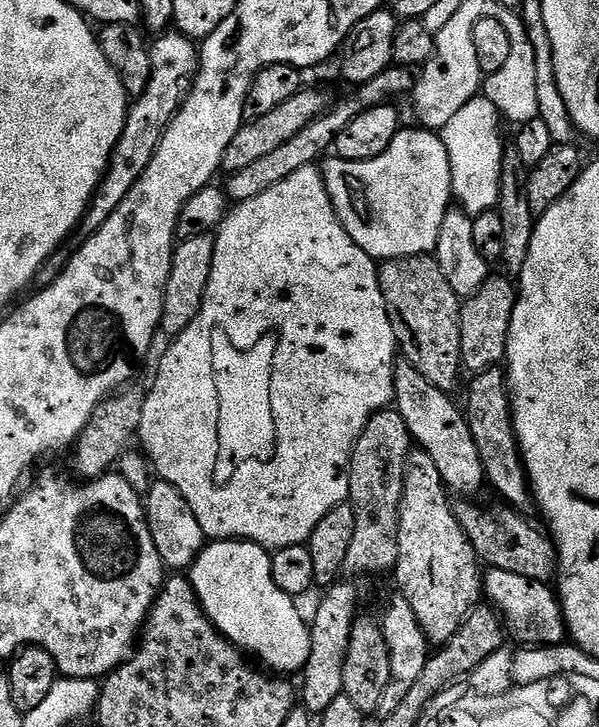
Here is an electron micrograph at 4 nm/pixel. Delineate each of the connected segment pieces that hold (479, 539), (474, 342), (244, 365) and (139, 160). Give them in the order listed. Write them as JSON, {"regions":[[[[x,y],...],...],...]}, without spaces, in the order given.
{"regions":[[[[460,502],[454,511],[464,533],[470,538],[477,557],[488,568],[510,570],[510,574],[522,574],[522,578],[534,578],[534,582],[551,585],[556,575],[556,545],[543,531],[532,525],[529,517],[507,506],[479,508],[476,502]]],[[[489,275],[488,281],[482,286],[482,290],[478,290],[478,294],[467,297],[460,310],[460,333],[462,334],[460,362],[467,371],[469,368],[469,373],[472,374],[485,372],[487,368],[497,367],[508,355],[508,335],[510,334],[510,322],[514,314],[518,288],[507,275],[499,275]]],[[[316,166],[298,170],[298,174],[290,174],[290,178],[278,182],[278,186],[265,190],[263,194],[258,194],[258,198],[250,198],[250,202],[235,205],[224,217],[215,237],[214,266],[210,270],[210,282],[206,286],[206,294],[202,298],[202,310],[198,314],[198,318],[194,318],[194,322],[190,322],[190,326],[186,326],[186,330],[182,330],[182,334],[169,343],[172,345],[165,350],[164,357],[161,358],[160,365],[156,368],[156,381],[153,382],[152,389],[147,389],[144,398],[138,440],[144,443],[144,448],[148,451],[153,466],[156,467],[157,473],[155,475],[159,479],[170,482],[170,486],[174,486],[182,494],[182,498],[186,498],[194,518],[198,518],[198,526],[202,526],[205,537],[212,540],[249,540],[255,544],[261,544],[269,550],[304,544],[310,540],[312,531],[318,526],[318,522],[322,521],[322,518],[326,517],[326,514],[334,510],[336,506],[348,500],[348,465],[352,463],[354,446],[358,442],[362,430],[366,430],[366,422],[370,422],[373,414],[385,411],[393,403],[394,370],[398,363],[398,341],[392,325],[392,315],[389,314],[386,302],[382,298],[378,264],[366,254],[366,251],[355,244],[354,238],[350,238],[350,234],[343,228],[343,223],[339,220],[339,216],[331,204],[330,194],[327,193],[327,188],[324,185],[321,169]]],[[[169,30],[157,35],[150,44],[150,86],[141,96],[131,101],[128,117],[122,130],[122,138],[118,138],[118,146],[114,146],[112,157],[98,190],[92,195],[88,204],[88,212],[78,229],[81,237],[87,238],[104,225],[106,218],[118,210],[118,202],[130,194],[134,182],[142,178],[146,166],[150,166],[150,158],[154,158],[154,150],[162,142],[166,130],[173,118],[180,113],[184,105],[184,97],[188,95],[196,74],[200,70],[200,54],[192,37],[183,36],[179,30]]]]}

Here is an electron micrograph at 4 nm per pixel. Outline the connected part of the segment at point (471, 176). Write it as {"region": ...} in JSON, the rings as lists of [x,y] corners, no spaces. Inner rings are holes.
{"region":[[[479,94],[466,103],[442,131],[446,153],[449,155],[455,203],[471,217],[493,211],[500,202],[502,162],[506,147],[500,124],[502,117],[494,102]]]}

